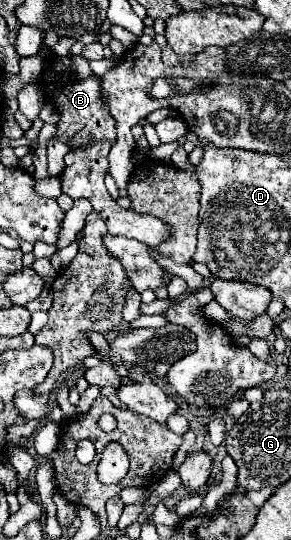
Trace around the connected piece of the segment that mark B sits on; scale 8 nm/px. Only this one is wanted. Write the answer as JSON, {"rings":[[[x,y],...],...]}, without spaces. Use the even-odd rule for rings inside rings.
{"rings":[[[43,44],[39,50],[39,56],[43,60],[43,72],[41,72],[41,84],[43,84],[43,92],[47,96],[47,100],[55,106],[57,114],[59,114],[59,122],[57,122],[57,132],[55,132],[55,140],[71,146],[71,150],[65,156],[65,170],[61,174],[61,188],[67,196],[71,196],[73,200],[77,198],[87,198],[93,204],[93,210],[103,218],[103,222],[109,228],[109,234],[113,236],[125,236],[125,238],[133,238],[139,242],[149,244],[151,248],[157,246],[157,242],[161,242],[161,238],[169,236],[169,228],[153,216],[147,214],[133,214],[131,210],[125,210],[121,206],[117,206],[117,202],[109,196],[103,178],[109,170],[109,162],[107,162],[107,154],[117,138],[117,128],[115,128],[115,120],[109,114],[109,106],[107,106],[107,98],[103,96],[103,88],[101,88],[101,78],[97,74],[91,74],[89,78],[81,80],[75,74],[63,74],[55,70],[55,58],[51,54],[45,54],[47,46]]]}

